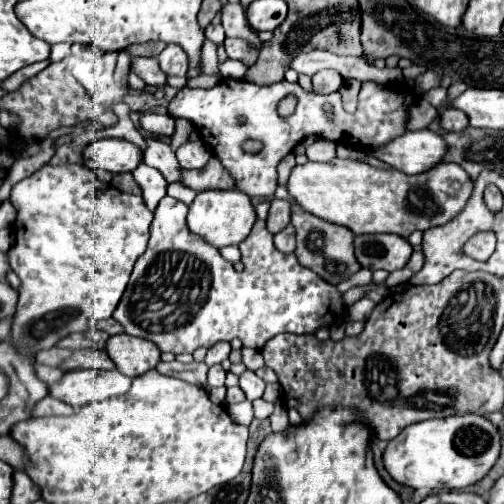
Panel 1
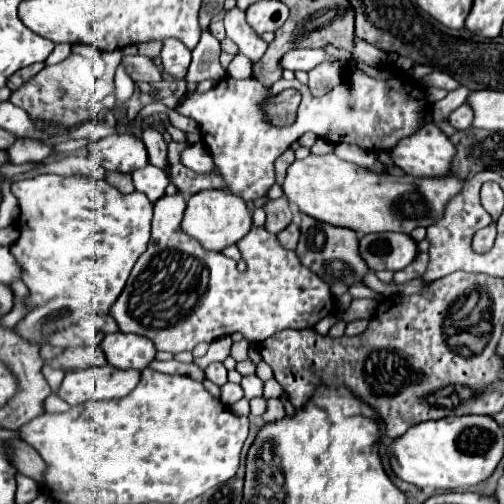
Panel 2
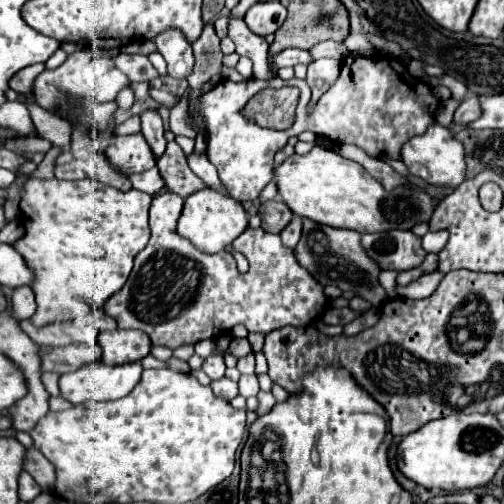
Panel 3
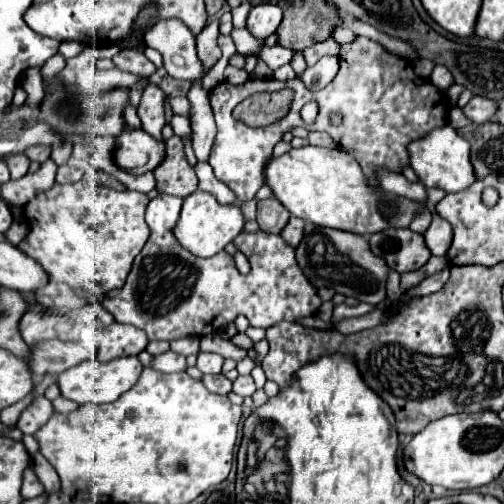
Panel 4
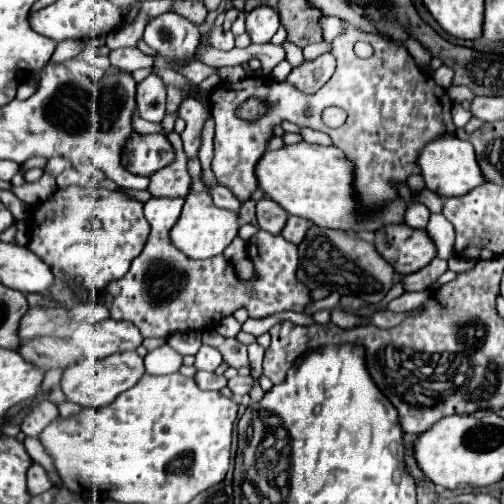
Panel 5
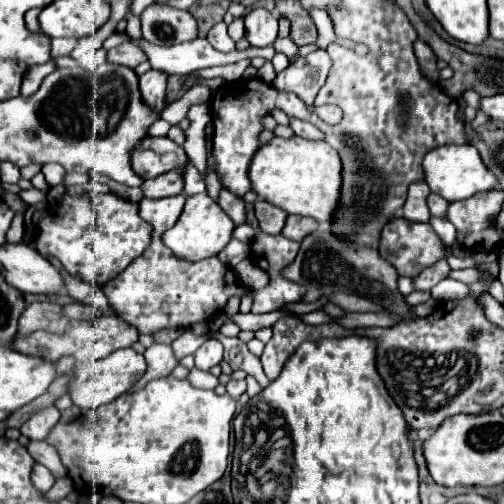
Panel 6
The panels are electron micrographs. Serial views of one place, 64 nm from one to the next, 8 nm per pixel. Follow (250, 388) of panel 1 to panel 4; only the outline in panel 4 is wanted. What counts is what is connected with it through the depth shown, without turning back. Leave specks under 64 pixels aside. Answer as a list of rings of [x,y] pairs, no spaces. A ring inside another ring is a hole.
[[[238,376],[234,380],[234,392],[240,394],[240,396],[252,396],[256,392],[256,384],[252,380],[252,376]]]

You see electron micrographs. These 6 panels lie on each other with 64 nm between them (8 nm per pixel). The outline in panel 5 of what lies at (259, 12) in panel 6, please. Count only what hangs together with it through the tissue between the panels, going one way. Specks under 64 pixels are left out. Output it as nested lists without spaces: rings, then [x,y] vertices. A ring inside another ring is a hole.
[[[258,6],[246,16],[246,32],[250,34],[254,44],[266,44],[278,30],[280,18],[276,8]]]

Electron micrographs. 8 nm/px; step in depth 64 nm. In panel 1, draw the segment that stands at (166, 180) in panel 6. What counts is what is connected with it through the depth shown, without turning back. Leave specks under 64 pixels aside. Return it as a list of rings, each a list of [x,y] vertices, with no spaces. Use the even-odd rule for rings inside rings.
[[[178,120],[178,122],[174,124],[174,134],[172,134],[172,148],[176,150],[180,144],[184,144],[184,142],[188,140],[190,132],[192,132],[192,122],[188,122],[188,124],[180,124],[180,120]],[[212,156],[212,160],[200,168],[200,170],[184,170],[184,182],[188,188],[202,192],[202,190],[232,190],[236,182],[232,182],[232,176],[228,176],[228,170],[220,164],[218,156]]]

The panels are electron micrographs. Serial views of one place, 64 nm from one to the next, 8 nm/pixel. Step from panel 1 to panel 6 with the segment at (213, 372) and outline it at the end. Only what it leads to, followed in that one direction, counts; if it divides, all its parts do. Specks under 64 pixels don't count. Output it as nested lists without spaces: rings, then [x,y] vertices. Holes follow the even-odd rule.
[[[206,340],[194,354],[196,368],[210,370],[212,366],[222,362],[222,344],[218,340]]]

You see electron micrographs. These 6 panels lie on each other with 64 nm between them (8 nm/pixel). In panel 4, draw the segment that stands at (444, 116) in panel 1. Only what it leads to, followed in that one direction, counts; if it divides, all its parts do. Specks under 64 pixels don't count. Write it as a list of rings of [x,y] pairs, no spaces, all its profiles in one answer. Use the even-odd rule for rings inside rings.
[[[472,96],[472,100],[462,108],[462,112],[472,122],[482,124],[482,122],[488,122],[488,116],[492,116],[496,112],[496,104],[494,104],[494,100],[488,100],[482,96]]]

